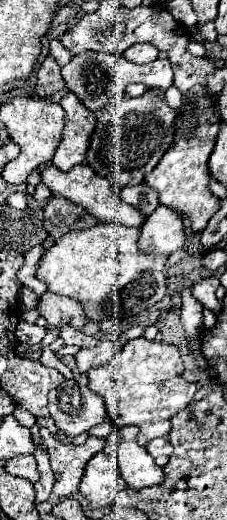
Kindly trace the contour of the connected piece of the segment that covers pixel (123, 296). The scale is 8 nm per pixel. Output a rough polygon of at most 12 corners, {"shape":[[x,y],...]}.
{"shape":[[99,223],[45,251],[37,277],[87,319],[123,321],[167,293],[167,257]]}

